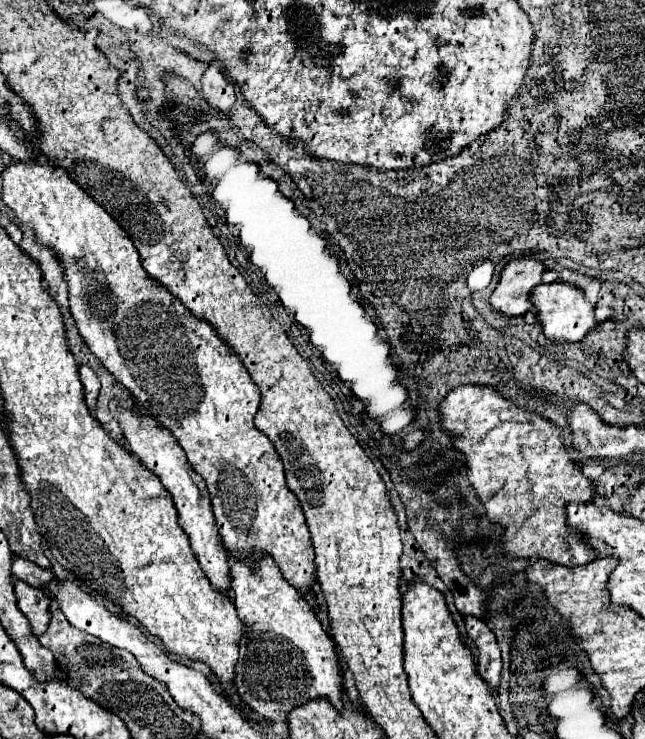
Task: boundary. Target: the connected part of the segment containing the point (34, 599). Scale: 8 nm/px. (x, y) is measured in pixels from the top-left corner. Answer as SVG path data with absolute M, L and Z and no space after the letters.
M15 579L13 587L15 587L15 595L17 595L17 605L27 615L27 619L33 627L33 633L35 635L45 633L47 623L49 623L49 611L47 611L49 599L47 599L47 595L43 595L43 591L31 587L23 579Z

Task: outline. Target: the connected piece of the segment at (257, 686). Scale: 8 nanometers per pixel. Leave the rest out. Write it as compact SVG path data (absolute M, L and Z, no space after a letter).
M229 553L229 575L231 575L231 591L235 595L235 607L239 619L245 621L245 631L239 641L239 661L235 667L235 687L241 699L263 719L271 723L287 723L287 715L291 709L313 701L327 699L333 703L337 711L343 711L343 671L339 665L339 655L333 645L329 633L321 627L313 607L307 599L283 579L277 563L267 557L247 557L237 559Z

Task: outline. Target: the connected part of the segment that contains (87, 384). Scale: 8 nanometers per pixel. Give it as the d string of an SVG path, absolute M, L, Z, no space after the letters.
M79 365L79 373L81 373L81 383L85 387L85 403L89 409L95 409L97 403L97 395L99 395L99 379L97 375L91 371L89 365Z

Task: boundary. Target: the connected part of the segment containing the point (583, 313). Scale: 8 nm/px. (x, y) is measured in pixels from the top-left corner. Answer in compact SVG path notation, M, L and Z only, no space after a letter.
M541 283L529 293L529 301L535 307L537 321L543 327L543 335L549 341L567 341L577 343L581 341L587 331L597 327L597 321L593 317L593 305L581 295L581 291L575 285L569 283Z

